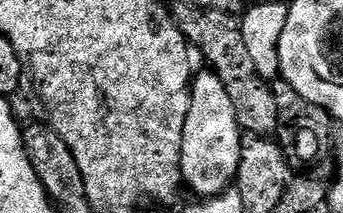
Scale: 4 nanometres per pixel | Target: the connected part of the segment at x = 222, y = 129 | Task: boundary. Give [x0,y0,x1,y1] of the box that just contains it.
[179,70,243,197]

